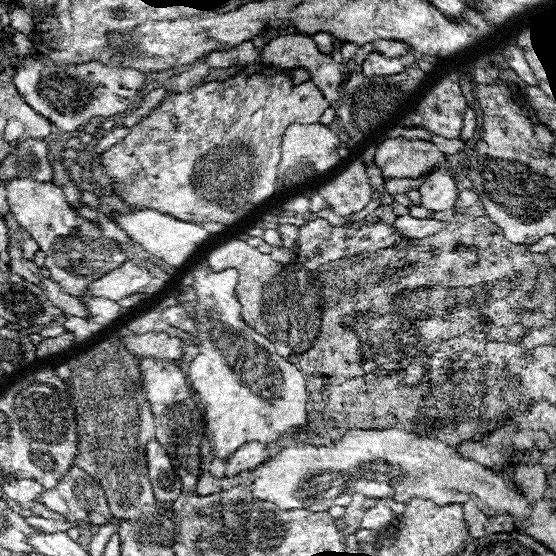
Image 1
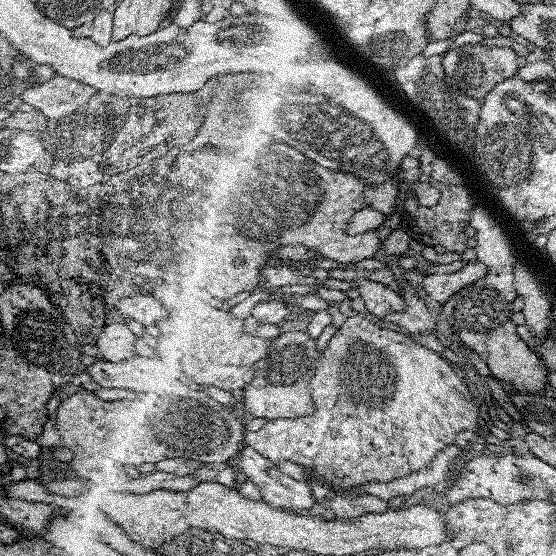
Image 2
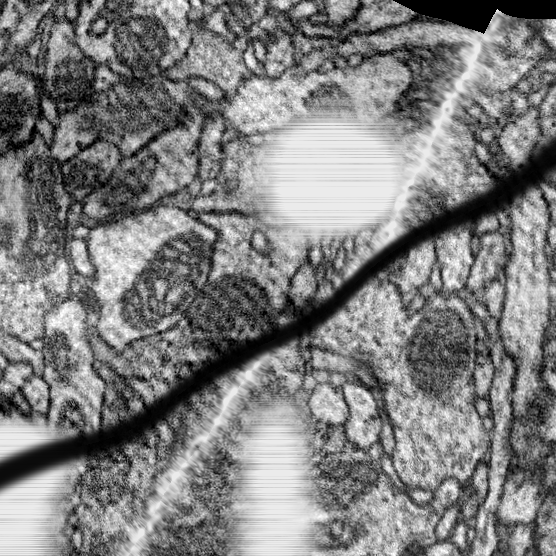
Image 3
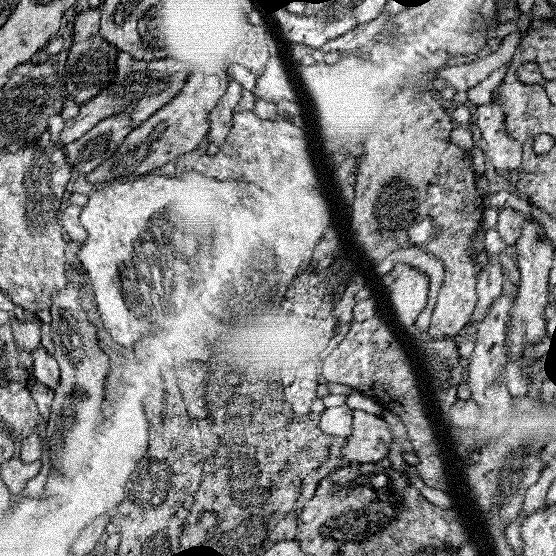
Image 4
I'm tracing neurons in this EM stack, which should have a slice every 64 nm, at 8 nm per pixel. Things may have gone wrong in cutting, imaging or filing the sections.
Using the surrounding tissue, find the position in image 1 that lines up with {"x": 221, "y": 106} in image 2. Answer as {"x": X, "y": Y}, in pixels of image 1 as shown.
{"x": 328, "y": 414}

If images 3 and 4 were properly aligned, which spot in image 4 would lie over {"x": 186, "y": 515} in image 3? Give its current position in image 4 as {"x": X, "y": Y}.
{"x": 223, "y": 523}

